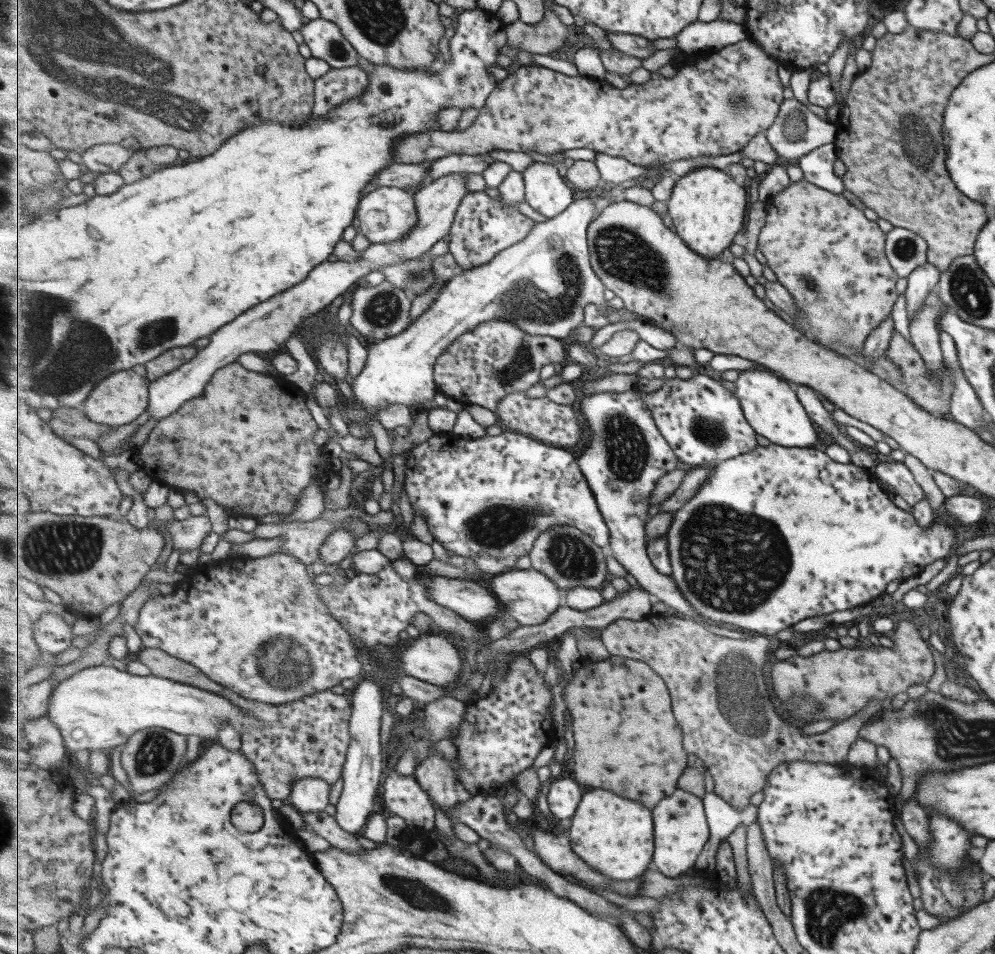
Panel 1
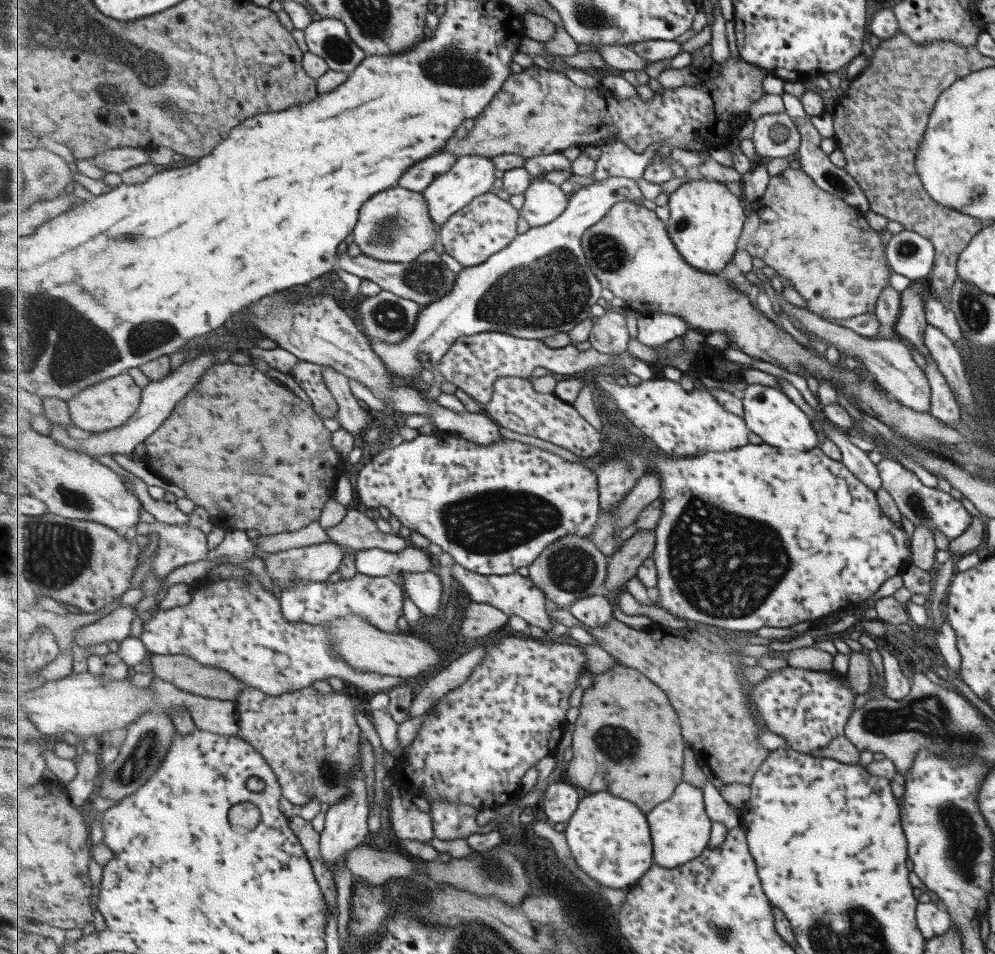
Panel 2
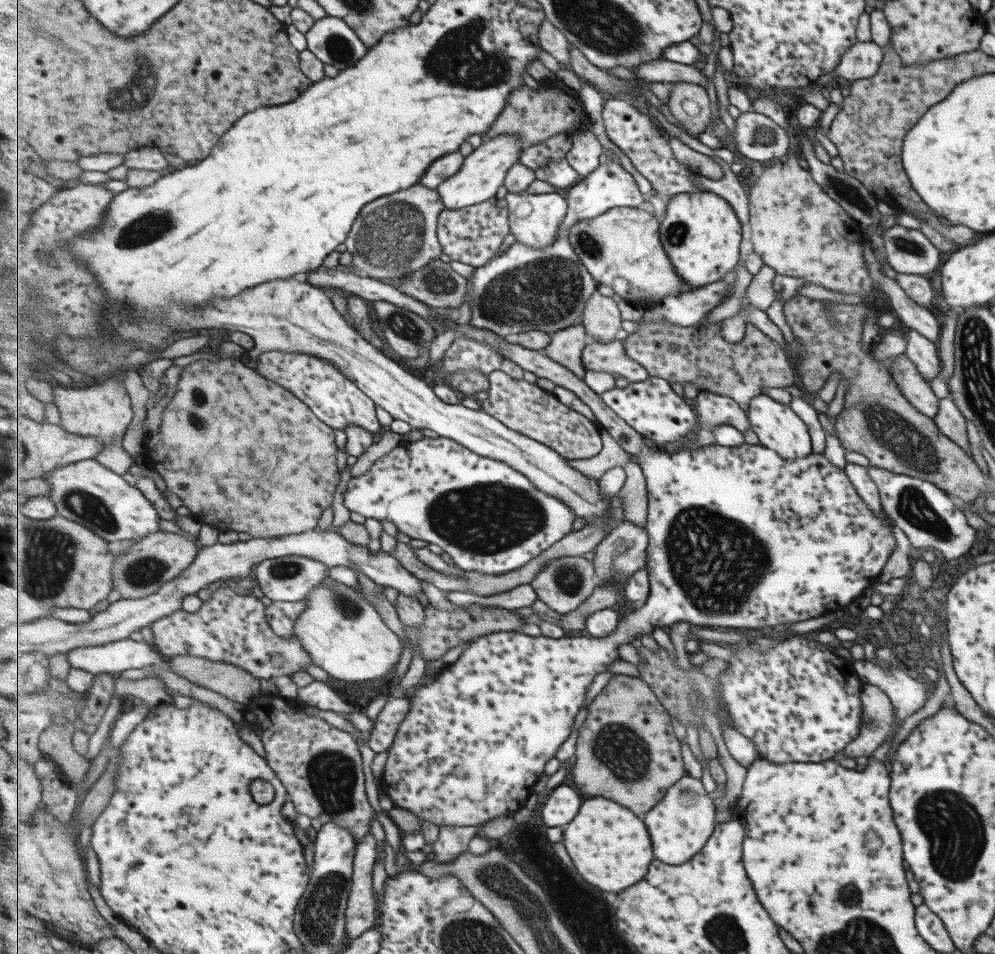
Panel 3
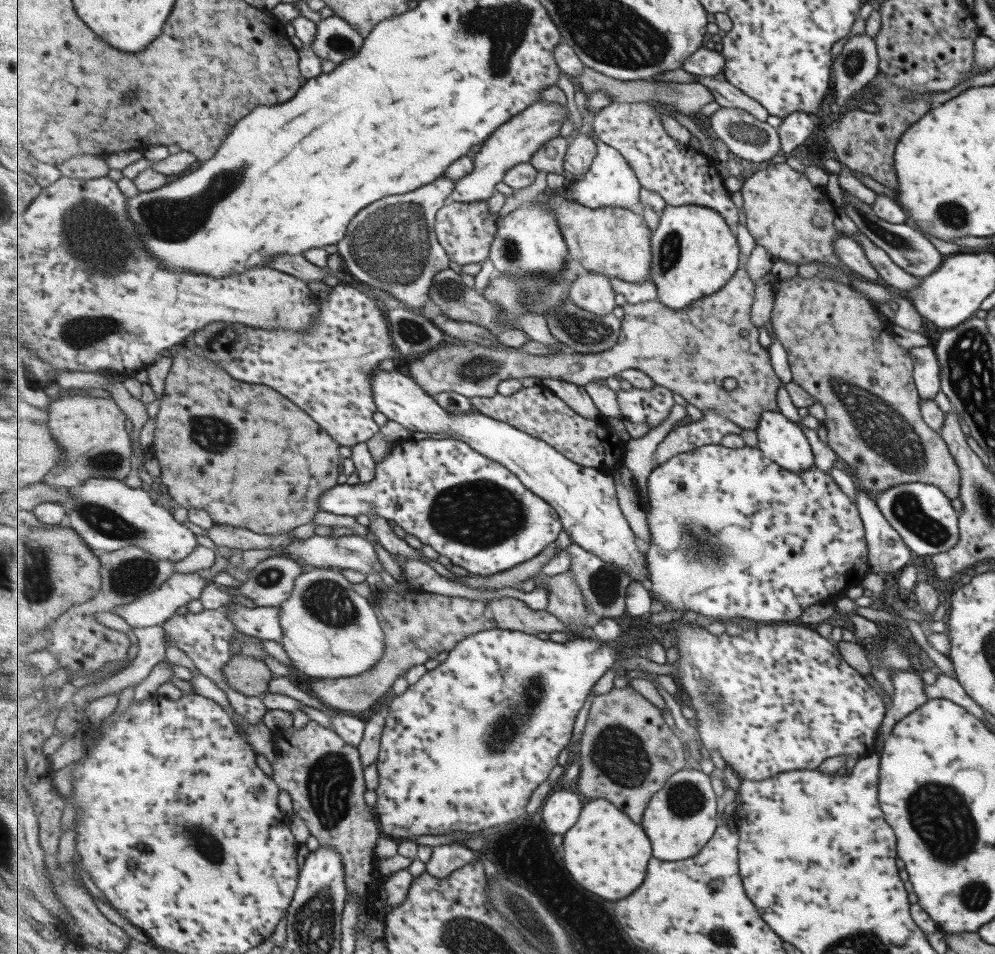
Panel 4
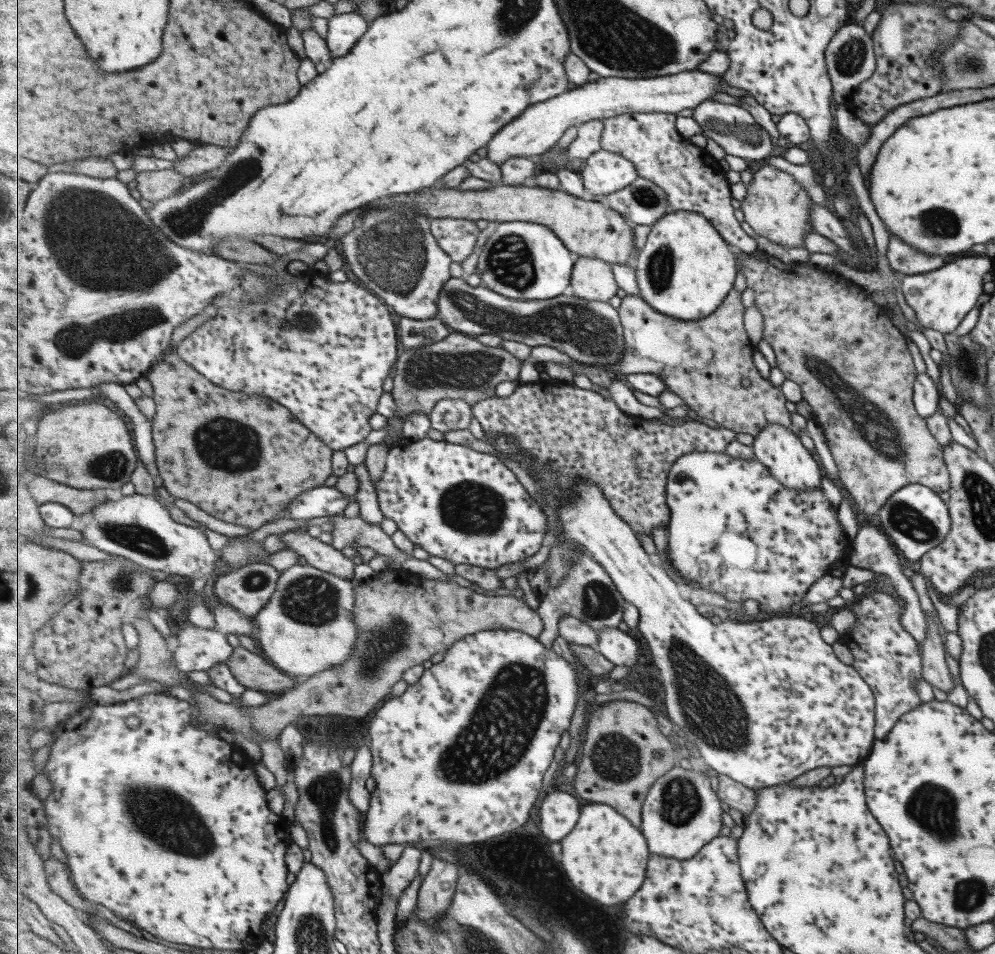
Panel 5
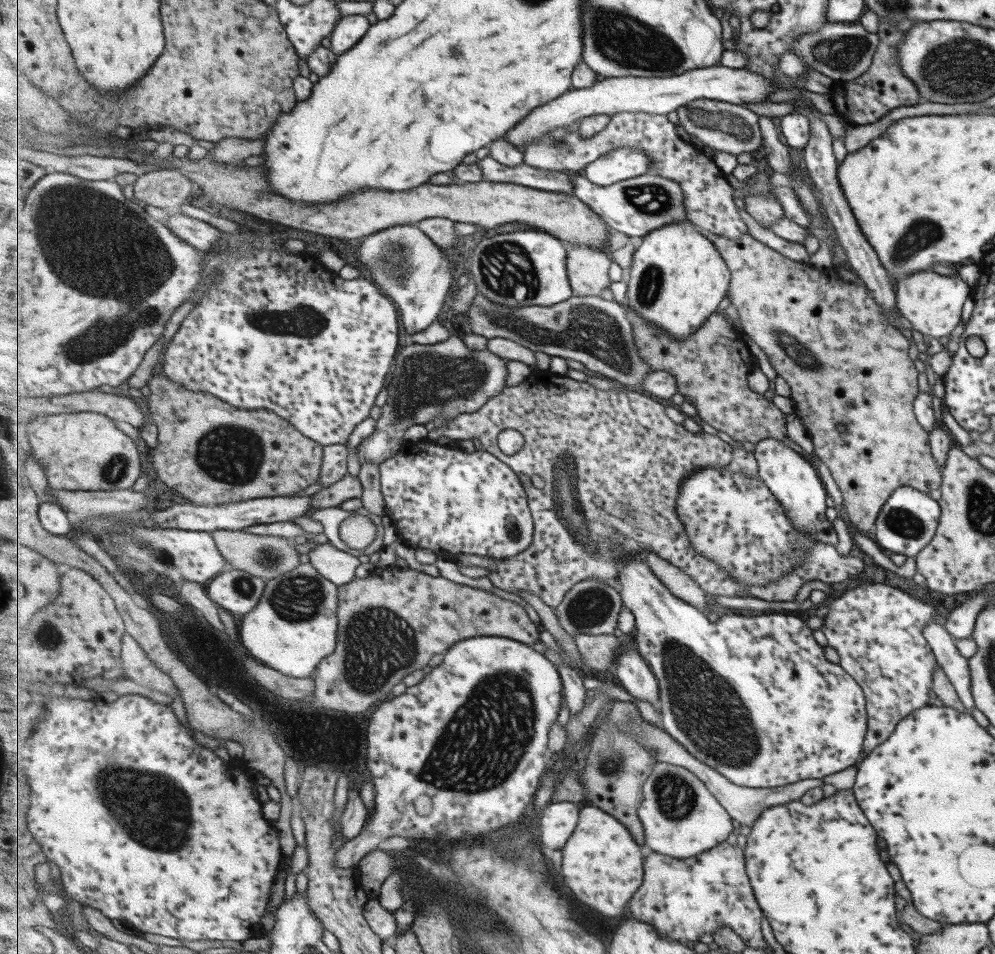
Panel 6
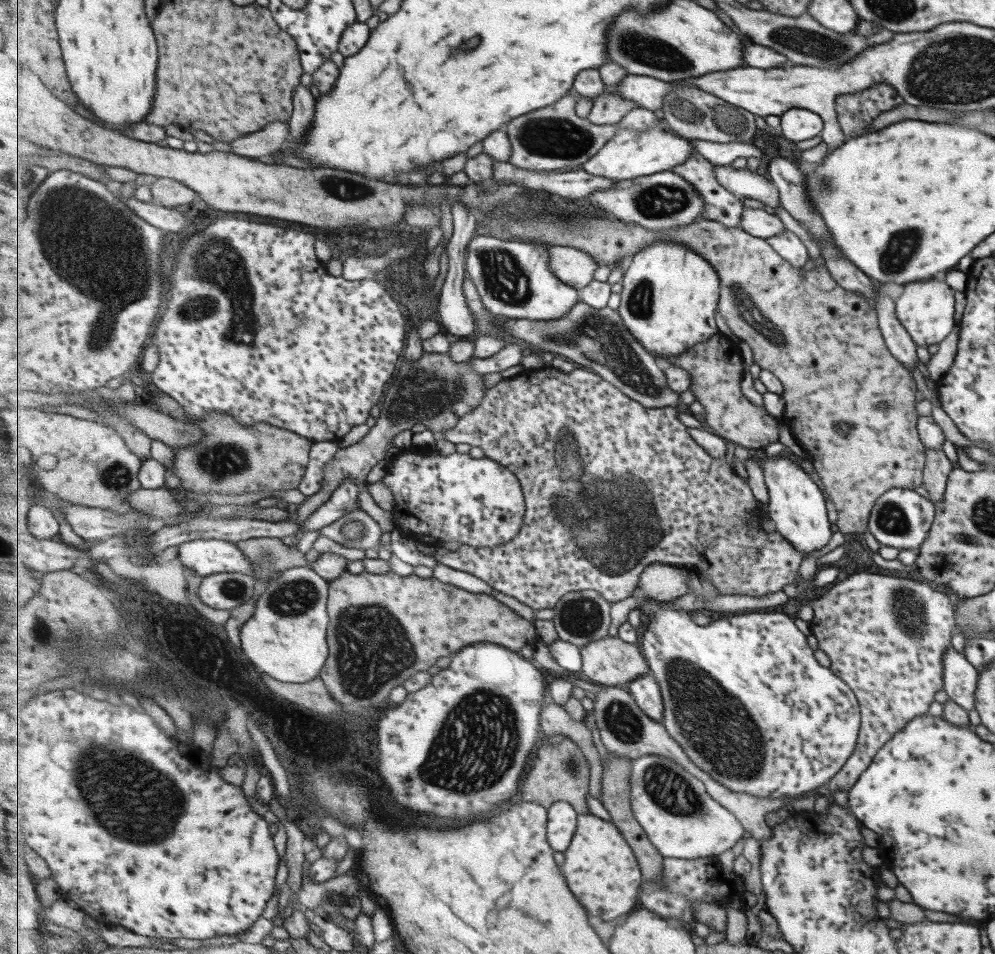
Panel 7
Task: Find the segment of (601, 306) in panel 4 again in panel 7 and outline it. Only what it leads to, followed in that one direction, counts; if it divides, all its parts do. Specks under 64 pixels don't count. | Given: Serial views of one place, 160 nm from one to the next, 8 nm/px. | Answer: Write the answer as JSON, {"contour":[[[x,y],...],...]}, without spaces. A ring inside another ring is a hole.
{"contour":[[[548,245],[548,249],[552,260],[551,272],[555,272],[565,284],[581,291],[595,281],[595,272],[601,264],[591,254],[575,247]]]}

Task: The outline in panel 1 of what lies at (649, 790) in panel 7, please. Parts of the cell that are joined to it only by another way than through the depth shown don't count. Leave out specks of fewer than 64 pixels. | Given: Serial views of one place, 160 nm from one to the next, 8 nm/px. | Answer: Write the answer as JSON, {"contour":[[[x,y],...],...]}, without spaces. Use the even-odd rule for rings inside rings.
{"contour":[[[679,789],[653,808],[655,824],[655,862],[667,877],[679,877],[696,865],[699,855],[710,842],[704,799],[695,793]]]}

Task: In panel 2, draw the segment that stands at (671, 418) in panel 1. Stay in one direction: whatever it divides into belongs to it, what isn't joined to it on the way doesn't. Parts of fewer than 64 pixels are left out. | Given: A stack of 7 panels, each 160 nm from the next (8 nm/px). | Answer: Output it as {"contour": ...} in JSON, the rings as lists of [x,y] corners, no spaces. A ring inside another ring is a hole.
{"contour":[[[596,371],[593,376],[613,399],[619,412],[668,456],[701,456],[702,453],[727,452],[749,444],[750,428],[746,420],[719,404],[718,398],[708,387],[697,384],[692,391],[687,392],[679,382],[661,375],[641,381],[636,386],[615,381],[609,371]]]}

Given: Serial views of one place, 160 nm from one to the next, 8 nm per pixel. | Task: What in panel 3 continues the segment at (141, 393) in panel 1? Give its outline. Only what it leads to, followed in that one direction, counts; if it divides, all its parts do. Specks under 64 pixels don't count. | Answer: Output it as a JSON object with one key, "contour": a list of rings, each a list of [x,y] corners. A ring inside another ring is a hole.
{"contour":[[[123,376],[113,377],[101,384],[79,389],[58,387],[56,393],[55,404],[60,411],[61,426],[67,432],[76,435],[101,439],[106,447],[95,459],[121,476],[129,473],[136,461],[125,451],[121,439],[127,426],[133,422],[133,406],[131,406],[131,396],[127,394],[123,385]]]}

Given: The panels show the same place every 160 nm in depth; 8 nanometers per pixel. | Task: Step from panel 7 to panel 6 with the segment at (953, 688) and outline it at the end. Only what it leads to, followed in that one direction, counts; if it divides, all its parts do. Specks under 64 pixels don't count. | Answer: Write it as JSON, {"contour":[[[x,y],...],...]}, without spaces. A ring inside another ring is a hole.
{"contour":[[[929,621],[922,626],[921,634],[932,650],[936,664],[944,670],[958,699],[965,710],[970,712],[974,707],[974,702],[970,693],[970,672],[967,659],[959,654],[952,641],[953,638],[949,636],[943,625]]]}

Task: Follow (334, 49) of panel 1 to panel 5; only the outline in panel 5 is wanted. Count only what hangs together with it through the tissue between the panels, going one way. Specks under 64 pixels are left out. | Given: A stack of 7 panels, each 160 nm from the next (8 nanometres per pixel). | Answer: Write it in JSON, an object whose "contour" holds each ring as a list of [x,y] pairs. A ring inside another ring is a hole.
{"contour":[[[354,11],[333,15],[328,19],[326,41],[332,58],[347,56],[363,38],[369,27],[370,22]]]}

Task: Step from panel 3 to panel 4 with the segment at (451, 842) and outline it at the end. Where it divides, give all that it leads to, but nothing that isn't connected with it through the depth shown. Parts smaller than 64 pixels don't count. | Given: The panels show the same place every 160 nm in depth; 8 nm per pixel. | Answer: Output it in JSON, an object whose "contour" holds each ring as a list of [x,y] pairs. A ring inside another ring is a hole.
{"contour":[[[462,840],[434,846],[426,871],[444,879],[466,864],[476,861],[477,857],[477,852],[466,847]]]}

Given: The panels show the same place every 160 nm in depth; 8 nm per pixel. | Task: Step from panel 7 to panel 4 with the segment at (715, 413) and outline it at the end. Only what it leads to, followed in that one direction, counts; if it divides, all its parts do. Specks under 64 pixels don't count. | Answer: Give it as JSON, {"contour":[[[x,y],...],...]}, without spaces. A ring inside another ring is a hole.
{"contour":[[[740,269],[727,286],[713,296],[697,300],[695,304],[687,306],[685,310],[669,308],[659,301],[642,304],[627,303],[623,306],[624,319],[622,320],[622,335],[611,350],[602,353],[583,354],[575,352],[555,352],[549,356],[529,354],[522,349],[503,347],[485,347],[473,342],[463,342],[461,346],[443,344],[439,348],[427,353],[422,359],[411,359],[408,370],[413,377],[431,396],[441,392],[458,392],[467,398],[489,397],[497,394],[497,388],[503,380],[509,378],[527,378],[536,376],[539,379],[554,378],[585,386],[591,381],[606,379],[609,376],[619,378],[623,371],[637,368],[646,372],[657,385],[670,388],[686,399],[686,402],[695,406],[701,412],[707,410],[717,412],[734,420],[743,429],[757,430],[765,412],[779,412],[775,406],[775,390],[781,382],[775,376],[771,354],[768,348],[763,348],[759,342],[759,330],[751,322],[751,306],[755,302],[755,284],[745,269]],[[725,378],[734,378],[737,387],[732,391],[723,389]]]}

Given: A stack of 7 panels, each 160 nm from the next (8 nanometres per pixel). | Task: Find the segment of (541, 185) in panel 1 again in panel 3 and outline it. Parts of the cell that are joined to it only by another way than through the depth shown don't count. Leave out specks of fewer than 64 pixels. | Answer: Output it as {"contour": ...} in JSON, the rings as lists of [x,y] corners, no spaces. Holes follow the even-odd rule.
{"contour":[[[507,191],[503,199],[507,200],[510,206],[512,234],[517,241],[538,249],[545,248],[555,242],[558,230],[568,213],[568,200],[566,198],[557,192],[520,196],[517,193]]]}

